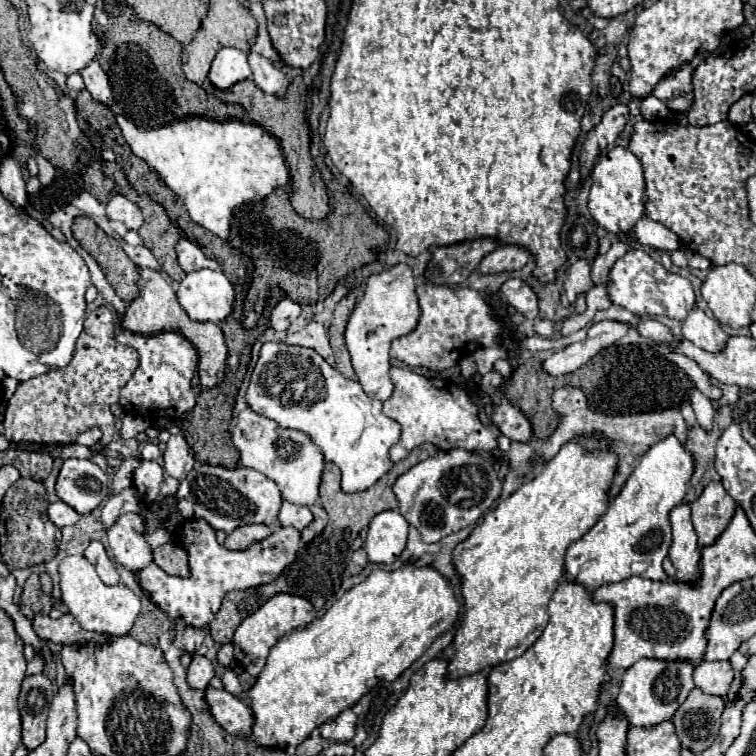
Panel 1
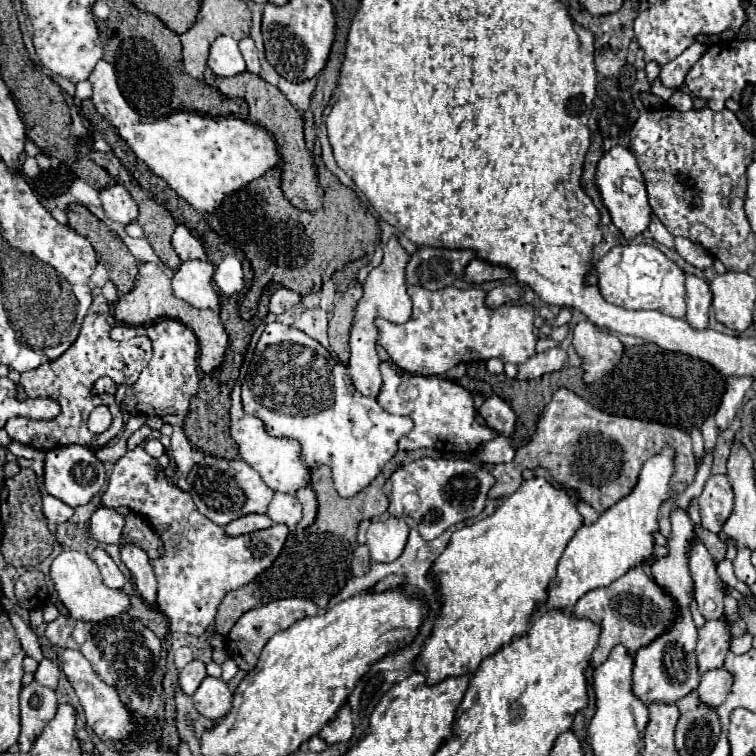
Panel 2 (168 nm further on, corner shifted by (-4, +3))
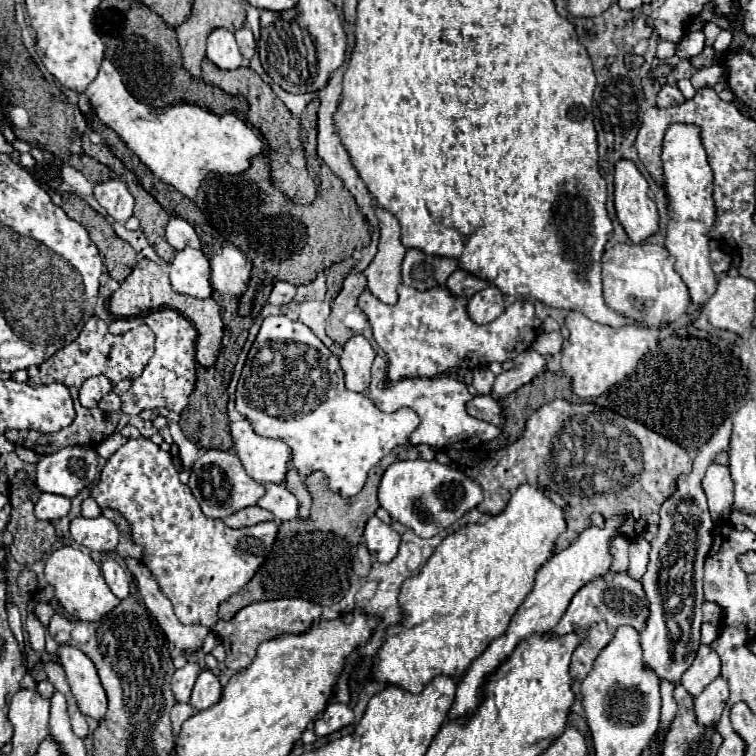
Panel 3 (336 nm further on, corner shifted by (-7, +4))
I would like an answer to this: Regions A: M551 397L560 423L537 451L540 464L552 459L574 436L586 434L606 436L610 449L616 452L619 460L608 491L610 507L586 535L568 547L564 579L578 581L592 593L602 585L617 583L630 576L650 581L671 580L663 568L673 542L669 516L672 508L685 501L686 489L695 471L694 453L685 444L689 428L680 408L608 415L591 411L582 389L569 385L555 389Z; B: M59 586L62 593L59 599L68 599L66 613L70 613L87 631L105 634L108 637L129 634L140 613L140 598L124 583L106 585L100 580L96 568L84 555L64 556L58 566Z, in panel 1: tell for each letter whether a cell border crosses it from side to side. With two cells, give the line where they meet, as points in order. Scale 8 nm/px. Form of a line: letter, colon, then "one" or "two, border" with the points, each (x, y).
A: two, border (684, 444), (672, 433), (658, 440), (640, 458), (619, 491), (611, 498)
B: one

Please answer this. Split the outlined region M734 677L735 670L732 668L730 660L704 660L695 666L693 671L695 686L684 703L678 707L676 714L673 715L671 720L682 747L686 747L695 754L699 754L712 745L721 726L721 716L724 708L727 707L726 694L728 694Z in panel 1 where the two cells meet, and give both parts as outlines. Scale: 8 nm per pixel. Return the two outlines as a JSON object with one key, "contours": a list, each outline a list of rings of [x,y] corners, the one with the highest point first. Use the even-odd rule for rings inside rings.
{"contours":[[[[730,660],[702,661],[695,666],[693,680],[695,686],[709,693],[710,695],[726,698],[732,680],[735,677],[735,670]]],[[[694,686],[671,723],[682,747],[695,754],[708,749],[718,735],[727,698],[704,693]]]]}

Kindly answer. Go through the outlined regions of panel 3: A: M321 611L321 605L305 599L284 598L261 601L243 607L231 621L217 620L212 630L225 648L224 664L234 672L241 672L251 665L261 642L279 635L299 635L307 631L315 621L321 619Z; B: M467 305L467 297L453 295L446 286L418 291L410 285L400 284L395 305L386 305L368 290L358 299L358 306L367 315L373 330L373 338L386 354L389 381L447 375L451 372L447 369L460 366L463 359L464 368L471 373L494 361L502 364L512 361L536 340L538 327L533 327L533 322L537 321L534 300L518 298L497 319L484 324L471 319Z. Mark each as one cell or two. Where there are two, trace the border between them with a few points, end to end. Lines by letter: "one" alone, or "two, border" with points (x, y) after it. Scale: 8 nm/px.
A: one
B: one

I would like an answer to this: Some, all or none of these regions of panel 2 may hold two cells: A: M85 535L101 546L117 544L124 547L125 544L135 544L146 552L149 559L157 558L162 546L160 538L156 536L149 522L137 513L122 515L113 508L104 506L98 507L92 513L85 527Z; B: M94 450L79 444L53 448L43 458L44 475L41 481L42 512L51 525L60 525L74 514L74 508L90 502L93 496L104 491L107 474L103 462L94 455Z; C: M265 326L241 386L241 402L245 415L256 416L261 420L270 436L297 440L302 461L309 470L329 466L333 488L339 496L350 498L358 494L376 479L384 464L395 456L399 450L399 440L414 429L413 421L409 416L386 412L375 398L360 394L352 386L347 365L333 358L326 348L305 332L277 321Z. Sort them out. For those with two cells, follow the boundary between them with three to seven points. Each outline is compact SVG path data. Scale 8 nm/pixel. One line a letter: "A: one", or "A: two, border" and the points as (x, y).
A: two, border (124, 515), (122, 530), (119, 544)
B: two, border (43, 492), (50, 493), (73, 508)
C: one

